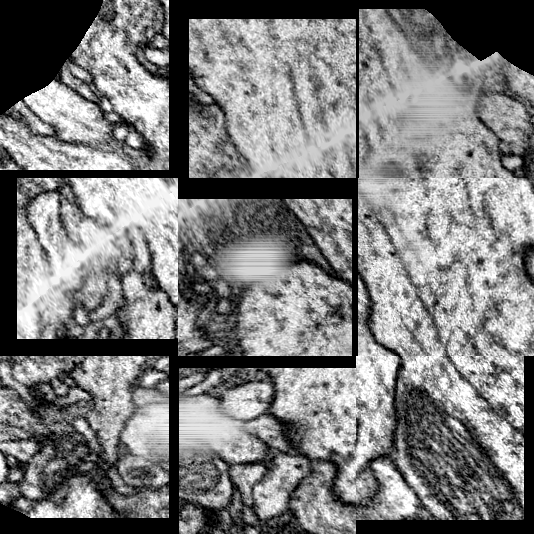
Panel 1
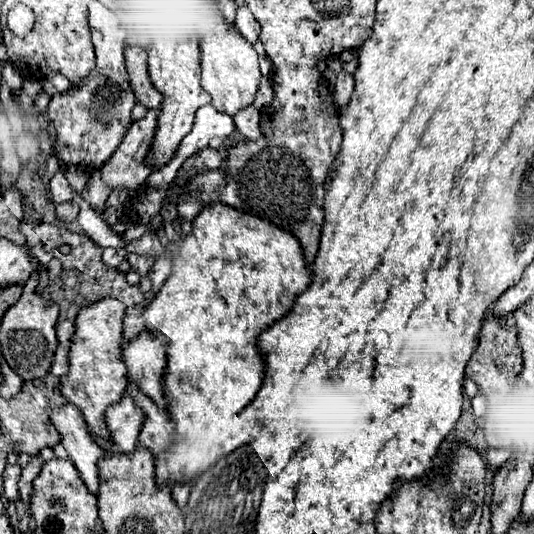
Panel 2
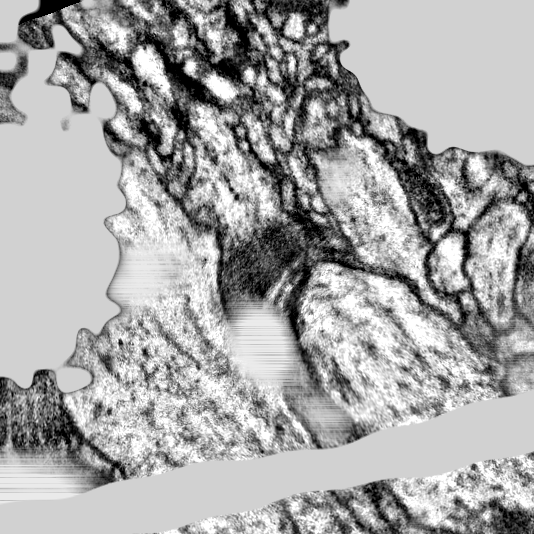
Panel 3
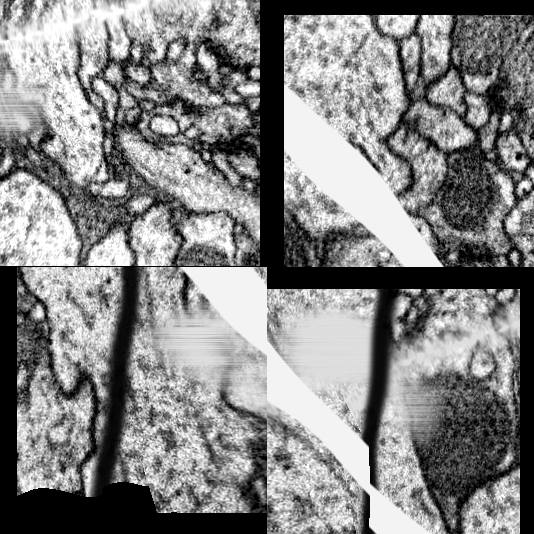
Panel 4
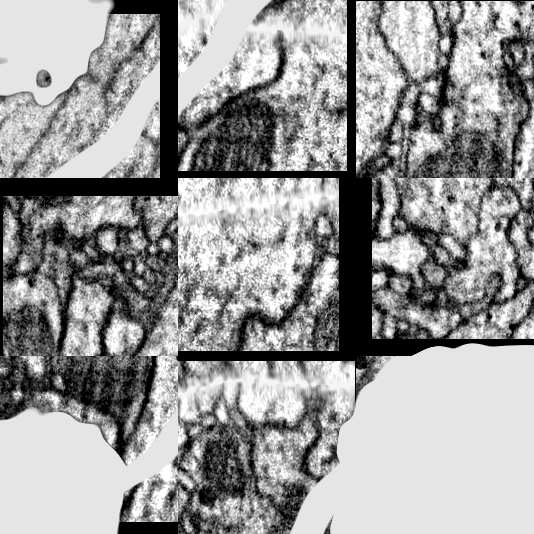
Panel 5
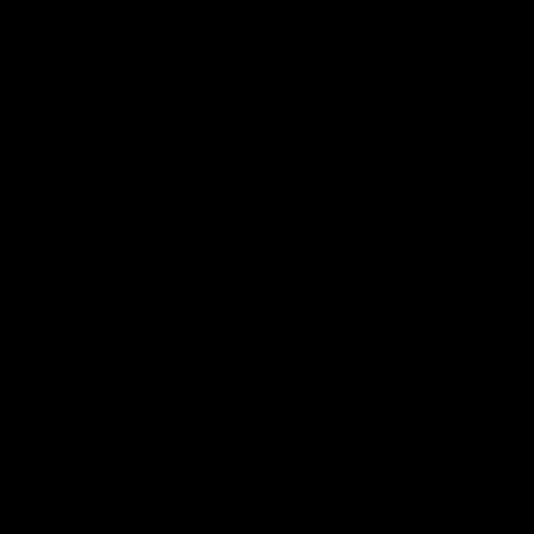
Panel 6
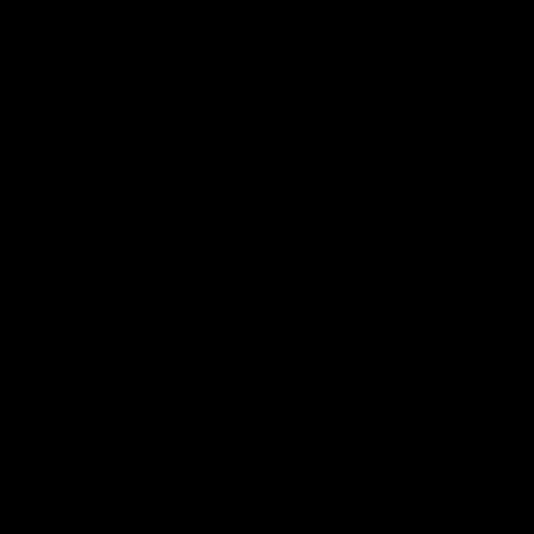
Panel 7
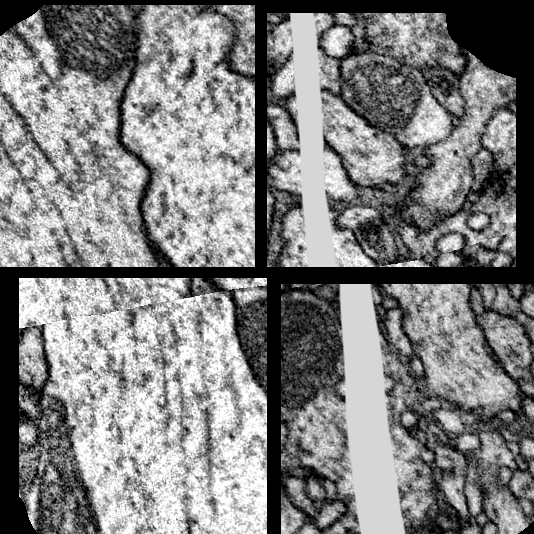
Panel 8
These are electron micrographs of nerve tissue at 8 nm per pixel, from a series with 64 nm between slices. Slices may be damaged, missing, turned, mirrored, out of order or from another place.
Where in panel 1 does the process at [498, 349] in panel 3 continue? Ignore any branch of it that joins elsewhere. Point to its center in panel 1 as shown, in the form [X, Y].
[245, 476]

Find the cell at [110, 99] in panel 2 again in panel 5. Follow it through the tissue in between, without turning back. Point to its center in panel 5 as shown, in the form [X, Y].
[491, 253]

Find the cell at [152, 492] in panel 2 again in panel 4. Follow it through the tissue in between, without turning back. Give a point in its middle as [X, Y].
[427, 168]

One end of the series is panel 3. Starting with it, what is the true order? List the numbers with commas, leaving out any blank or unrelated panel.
3, 8, 4, 1, 5, 2

